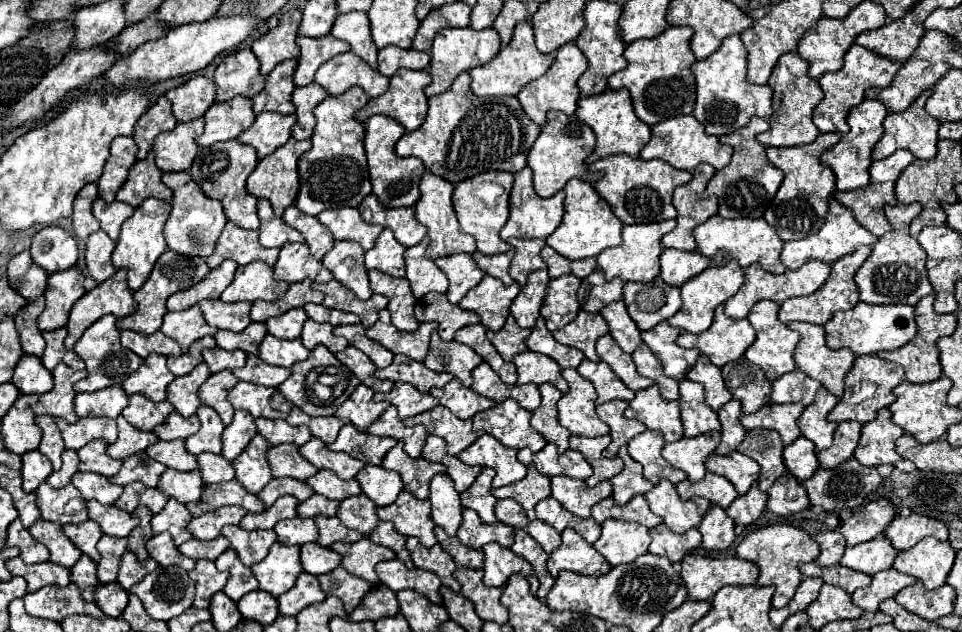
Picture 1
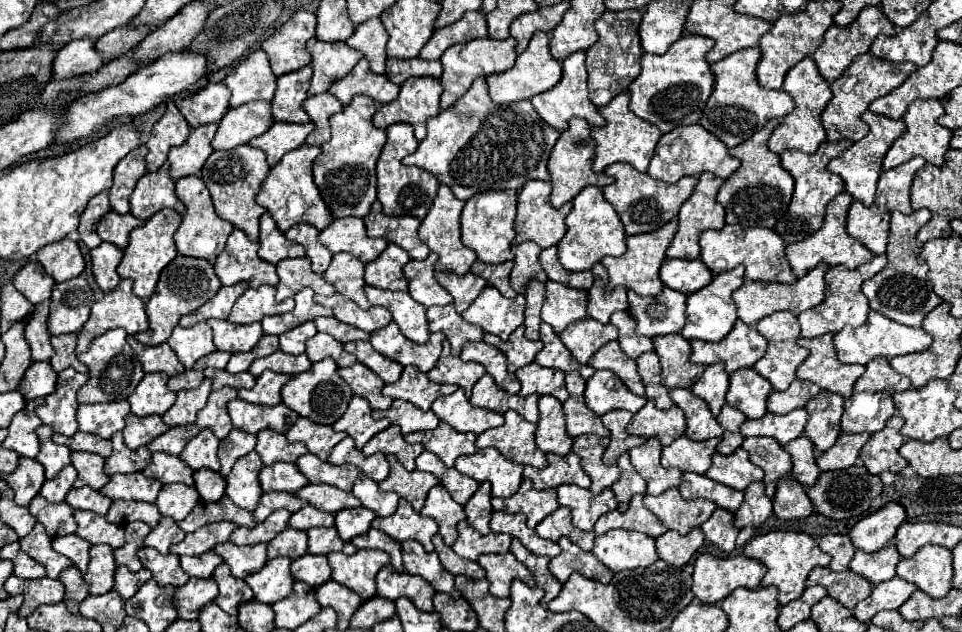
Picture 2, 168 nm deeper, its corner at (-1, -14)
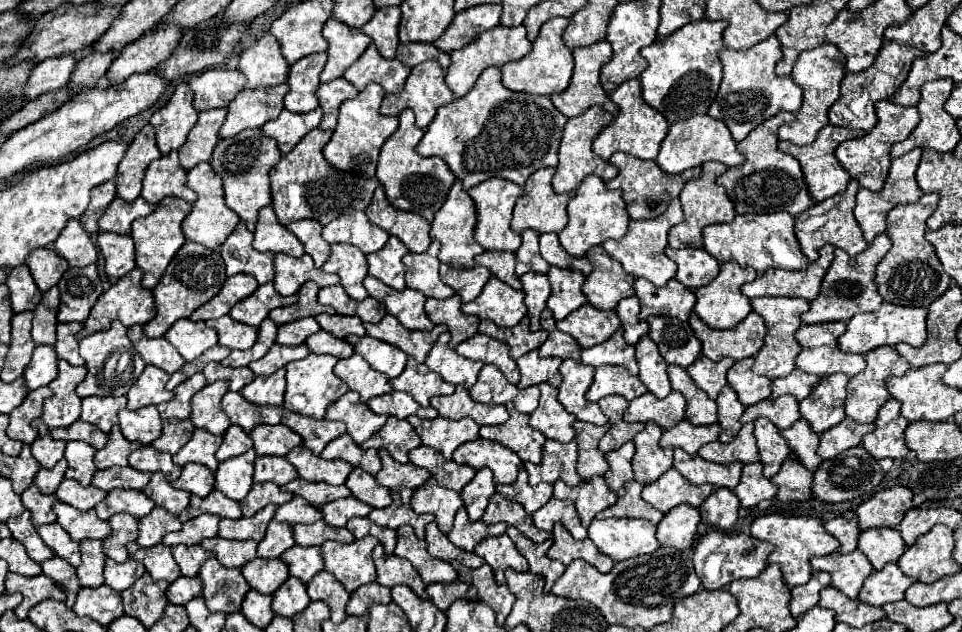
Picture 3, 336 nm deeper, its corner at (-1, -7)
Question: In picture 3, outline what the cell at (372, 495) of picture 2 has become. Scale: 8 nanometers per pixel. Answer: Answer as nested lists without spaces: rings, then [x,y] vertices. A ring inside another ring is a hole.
[[[360,467],[348,475],[344,485],[350,489],[350,493],[356,499],[360,499],[362,503],[366,503],[374,509],[382,509],[382,507],[390,505],[390,491],[384,489],[382,485],[378,485],[374,475],[362,471]]]

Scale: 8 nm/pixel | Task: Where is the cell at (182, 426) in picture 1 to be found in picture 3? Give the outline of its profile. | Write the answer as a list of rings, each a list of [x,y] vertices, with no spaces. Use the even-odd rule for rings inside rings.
[[[168,419],[162,423],[162,435],[152,443],[152,447],[174,455],[190,439],[192,431],[194,425],[190,419]]]

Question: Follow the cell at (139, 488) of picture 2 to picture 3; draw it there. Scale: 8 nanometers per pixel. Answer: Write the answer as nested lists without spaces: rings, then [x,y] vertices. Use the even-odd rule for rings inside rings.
[[[132,467],[104,469],[104,471],[96,471],[92,477],[92,485],[98,489],[104,489],[104,491],[110,491],[116,487],[142,491],[148,481],[150,481],[150,473],[142,473],[142,471],[136,471]]]

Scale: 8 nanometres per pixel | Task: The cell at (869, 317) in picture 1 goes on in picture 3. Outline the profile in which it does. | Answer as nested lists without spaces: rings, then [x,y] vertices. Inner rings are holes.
[[[882,303],[878,311],[872,313],[858,313],[848,321],[846,333],[838,337],[838,347],[846,353],[868,353],[874,347],[880,345],[896,345],[900,341],[920,347],[926,341],[926,315],[928,311],[924,307],[902,307],[892,303]]]

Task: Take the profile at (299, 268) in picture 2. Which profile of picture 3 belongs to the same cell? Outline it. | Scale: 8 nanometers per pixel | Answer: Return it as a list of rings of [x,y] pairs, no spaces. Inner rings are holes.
[[[278,253],[274,257],[274,287],[280,295],[294,295],[306,281],[316,281],[320,287],[336,285],[340,279],[338,275],[328,275],[314,267],[314,261],[308,253],[302,257],[290,257],[284,253]]]

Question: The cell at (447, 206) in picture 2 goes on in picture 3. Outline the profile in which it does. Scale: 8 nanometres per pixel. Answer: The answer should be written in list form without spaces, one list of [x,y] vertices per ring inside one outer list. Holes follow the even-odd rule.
[[[456,181],[454,187],[450,189],[450,195],[446,199],[446,203],[440,207],[440,211],[436,213],[434,221],[432,221],[432,231],[430,237],[440,241],[440,253],[438,259],[450,267],[458,267],[458,269],[472,269],[474,257],[480,255],[484,249],[476,243],[474,239],[474,227],[478,221],[478,213],[476,213],[476,205],[474,199],[462,189],[462,183]]]

